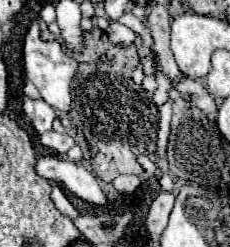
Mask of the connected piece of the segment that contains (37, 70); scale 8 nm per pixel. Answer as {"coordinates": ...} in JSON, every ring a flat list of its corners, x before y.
{"coordinates":[[37,19,29,25,29,29,25,33,25,41,23,41,23,67,25,67,27,79,31,79,35,83,35,87,39,89,43,101,47,101,51,107,67,113,69,111,69,103,71,103,69,101,69,83,75,77,77,63,75,63,75,59,71,55,67,55,63,51,61,45,43,41,39,37]]}

